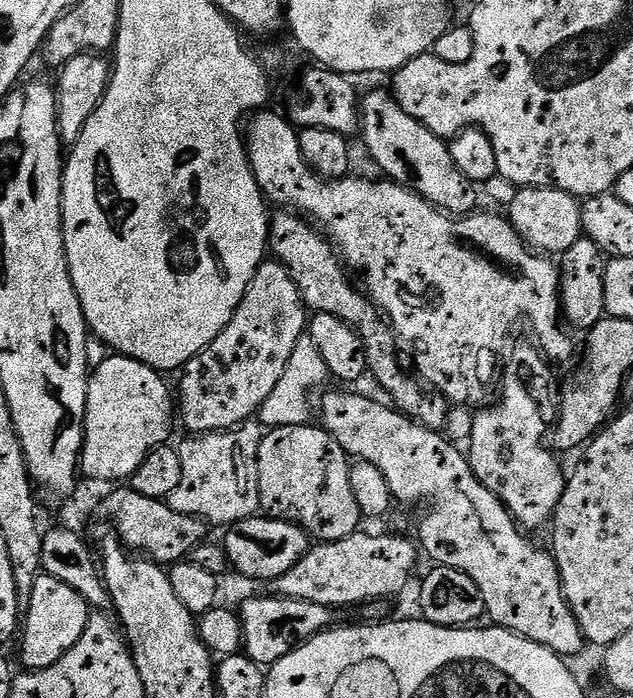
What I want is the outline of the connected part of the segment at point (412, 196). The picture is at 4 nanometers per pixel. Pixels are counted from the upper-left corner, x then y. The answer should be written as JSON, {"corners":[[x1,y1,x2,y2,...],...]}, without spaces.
{"corners":[[268,111,255,113,246,124,248,165,261,192,271,203,273,200,280,204,276,206,281,209,315,221,323,235,338,249,343,263,349,269,364,271,364,280,368,283,366,292,372,303,390,321,397,337,401,341,409,340,416,347,419,375,429,385,432,383,446,399,453,400,453,405,484,406,493,399,500,351,512,327,523,320,532,327,537,336,535,339,549,361,571,358,572,340,560,329,562,305,557,261,529,248,507,215,500,213,499,216,496,210,477,210,453,218,424,200,411,187,389,178,359,180,355,174,339,180,321,178,304,160,299,131,278,113]]}

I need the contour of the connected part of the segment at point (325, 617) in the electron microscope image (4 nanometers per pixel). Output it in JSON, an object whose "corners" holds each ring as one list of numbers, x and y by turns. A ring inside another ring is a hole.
{"corners":[[256,596,238,608,238,615,244,631,243,655,249,656,256,664,271,666,286,654,290,654,299,644,306,643,320,632,333,627,333,609,318,606,318,602,302,602,289,596]]}

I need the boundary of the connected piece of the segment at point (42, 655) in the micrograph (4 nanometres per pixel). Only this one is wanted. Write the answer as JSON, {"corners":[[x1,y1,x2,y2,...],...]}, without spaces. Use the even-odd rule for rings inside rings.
{"corners":[[40,575,34,582,34,594,30,594,30,610,23,615,22,631,19,633,20,660,28,670,54,666,66,654,66,650,74,647,74,642,82,638,88,625,90,609,88,600,74,590,74,586,66,586,66,582,58,582,53,576]]}

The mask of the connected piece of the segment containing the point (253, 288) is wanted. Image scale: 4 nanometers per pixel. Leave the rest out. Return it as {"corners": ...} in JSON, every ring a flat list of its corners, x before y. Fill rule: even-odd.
{"corners":[[274,258,265,259,226,330,184,365,180,392,178,388,179,423,181,420,192,434,230,432,249,423,278,386,286,362,290,362,290,354,294,354,294,346,298,346,309,323,309,309,304,307,286,266]]}

